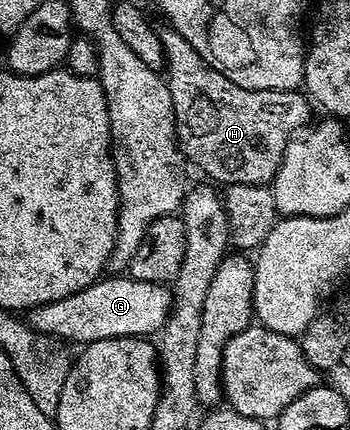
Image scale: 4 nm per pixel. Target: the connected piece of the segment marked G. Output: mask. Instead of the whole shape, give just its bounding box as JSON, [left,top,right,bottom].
[26,276,172,344]

